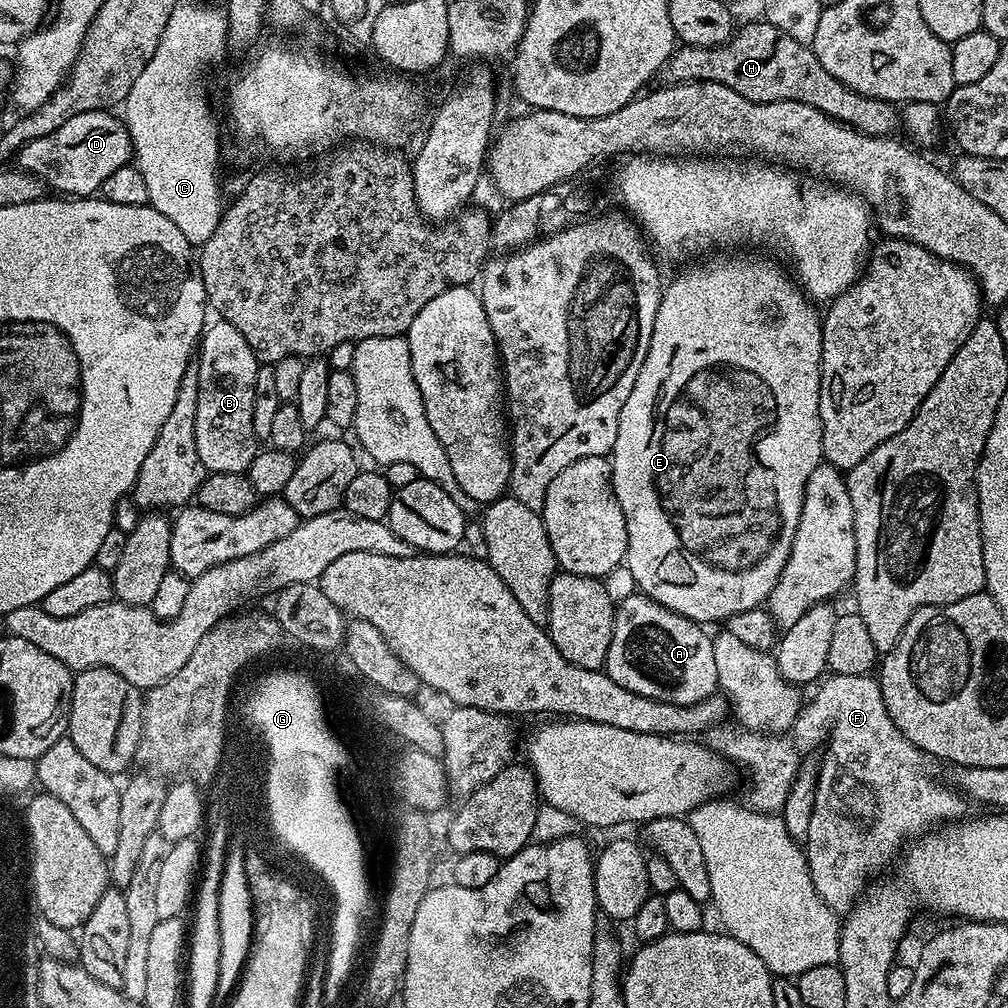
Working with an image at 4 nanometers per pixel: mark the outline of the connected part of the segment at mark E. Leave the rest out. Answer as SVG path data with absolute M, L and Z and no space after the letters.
M715 256L708 258L713 260L705 264L689 263L684 266L689 268L682 269L669 284L667 281L663 285L658 314L654 318L654 334L650 334L650 346L642 370L638 370L634 390L630 390L626 406L622 406L618 438L614 438L610 453L614 494L626 518L626 569L643 595L701 626L709 626L715 620L726 622L734 614L761 607L767 601L792 553L806 482L824 455L820 421L820 359L824 329L821 313L816 313L817 305L787 271L784 273L764 256Z

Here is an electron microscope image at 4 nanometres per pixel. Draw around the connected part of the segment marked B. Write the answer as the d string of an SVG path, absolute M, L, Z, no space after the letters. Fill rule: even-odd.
M217 319L215 323L205 327L194 364L198 374L198 418L194 420L198 458L202 458L202 466L209 473L247 473L258 451L254 434L254 398L261 363L254 350L250 350L246 338L242 338L230 322Z

